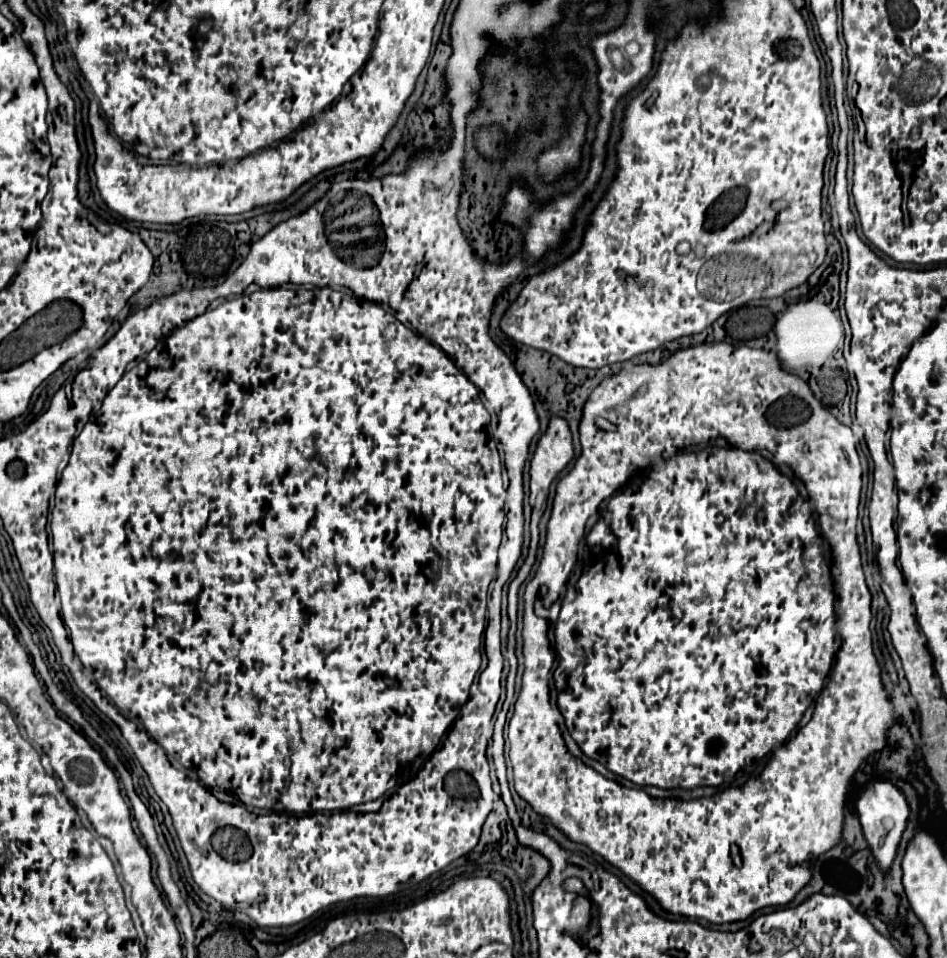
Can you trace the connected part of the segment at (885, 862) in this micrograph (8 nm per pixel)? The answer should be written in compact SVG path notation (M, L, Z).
M869 781L865 791L857 799L857 811L859 811L859 821L863 825L865 839L871 847L879 867L883 871L889 871L889 867L895 859L897 845L899 845L901 835L907 825L907 817L909 817L909 805L907 805L903 791L889 781Z

